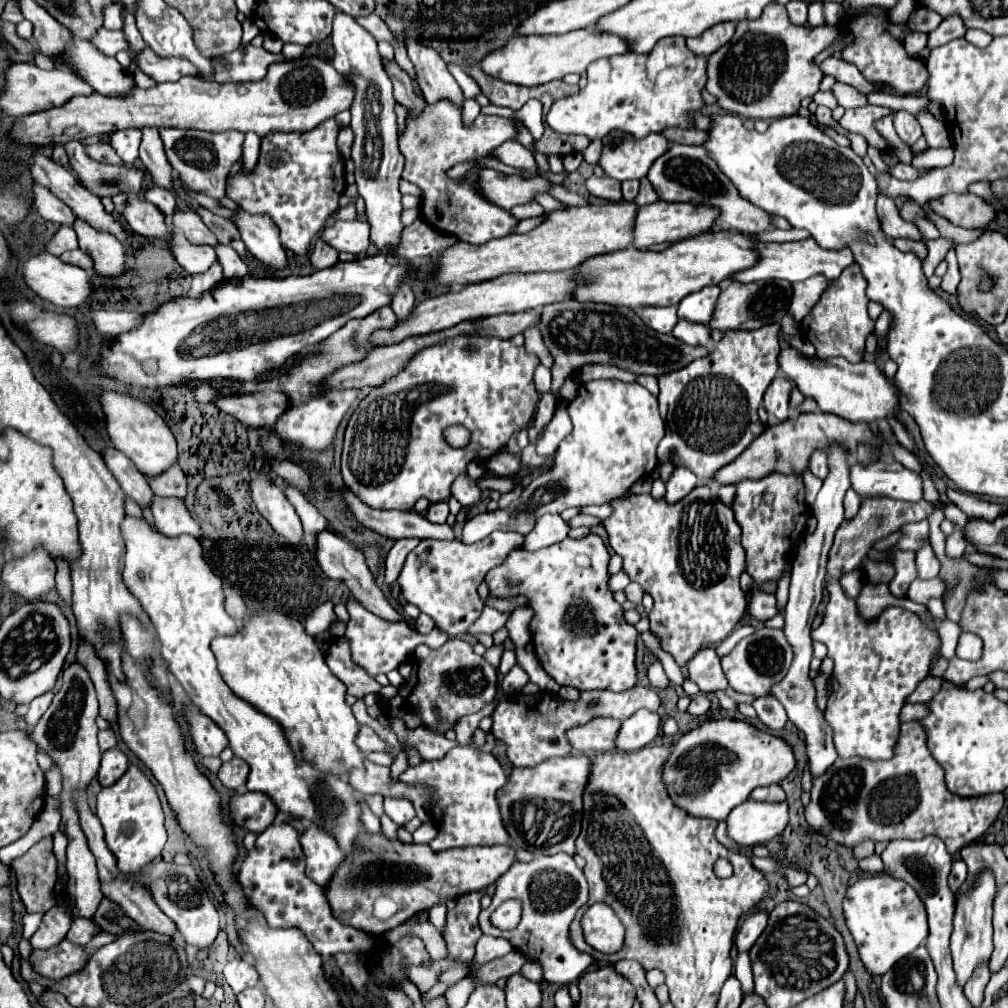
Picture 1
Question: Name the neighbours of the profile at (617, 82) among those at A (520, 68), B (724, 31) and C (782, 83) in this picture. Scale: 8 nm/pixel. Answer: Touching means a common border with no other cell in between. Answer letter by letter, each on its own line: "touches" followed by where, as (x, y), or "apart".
A: touches (605, 57)
B: touches (692, 51)
C: touches (706, 72)

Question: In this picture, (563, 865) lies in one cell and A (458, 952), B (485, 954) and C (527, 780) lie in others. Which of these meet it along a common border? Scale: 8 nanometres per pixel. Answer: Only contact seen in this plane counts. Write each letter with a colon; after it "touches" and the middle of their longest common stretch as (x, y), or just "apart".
A: touches (478, 922)
B: touches (501, 937)
C: touches (555, 853)

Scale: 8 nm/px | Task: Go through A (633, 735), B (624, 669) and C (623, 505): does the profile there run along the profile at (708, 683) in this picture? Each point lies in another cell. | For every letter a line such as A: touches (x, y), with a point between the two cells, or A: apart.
A: apart
B: apart
C: touches (698, 651)

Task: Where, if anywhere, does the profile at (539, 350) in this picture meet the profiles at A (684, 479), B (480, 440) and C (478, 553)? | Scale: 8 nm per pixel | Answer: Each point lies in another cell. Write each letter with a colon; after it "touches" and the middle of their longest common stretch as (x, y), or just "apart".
A: apart
B: touches (532, 354)
C: apart

